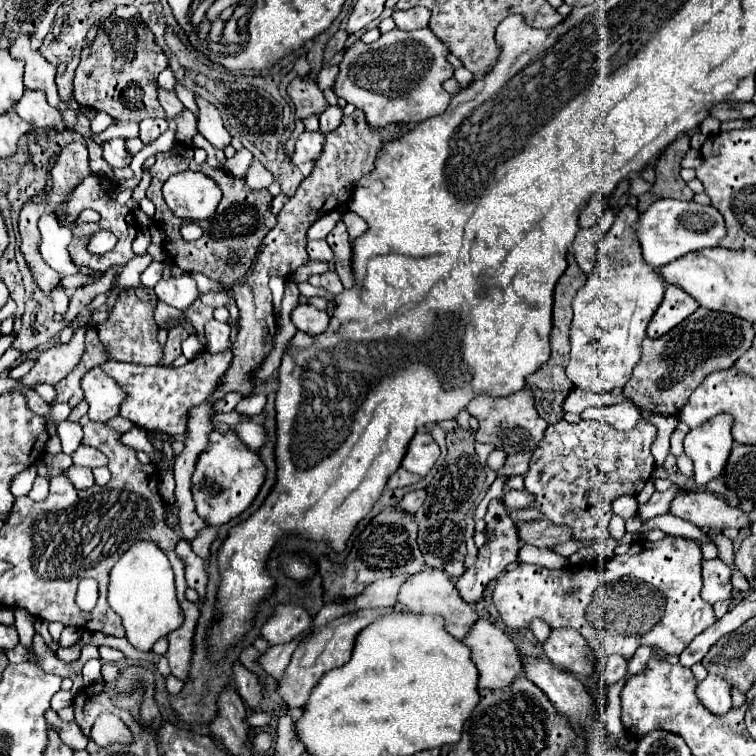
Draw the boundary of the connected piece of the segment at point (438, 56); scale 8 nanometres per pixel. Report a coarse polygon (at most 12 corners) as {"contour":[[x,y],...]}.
{"contour":[[431,28],[345,48],[333,92],[373,132],[443,114]]}

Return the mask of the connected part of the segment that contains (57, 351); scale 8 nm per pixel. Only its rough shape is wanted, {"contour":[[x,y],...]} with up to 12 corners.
{"contour":[[87,326],[45,350],[19,382],[59,384],[81,362]]}

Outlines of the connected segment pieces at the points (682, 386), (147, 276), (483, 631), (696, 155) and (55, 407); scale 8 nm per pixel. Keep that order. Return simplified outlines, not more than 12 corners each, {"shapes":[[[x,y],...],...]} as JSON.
{"shapes":[[[699,308],[643,342],[623,394],[675,416],[751,348],[751,322]],[[153,261],[141,275],[141,283],[154,288],[164,264]],[[487,620],[463,640],[479,688],[505,690],[523,676],[515,642]],[[690,149],[682,168],[695,169],[702,163],[700,153]],[[55,403],[50,414],[48,423],[57,423],[68,418],[72,408],[67,403]]]}

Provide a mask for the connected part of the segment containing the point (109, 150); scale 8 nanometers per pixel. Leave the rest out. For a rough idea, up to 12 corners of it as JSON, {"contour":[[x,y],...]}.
{"contour":[[113,138],[103,144],[103,158],[111,168],[131,164],[123,138]]}

